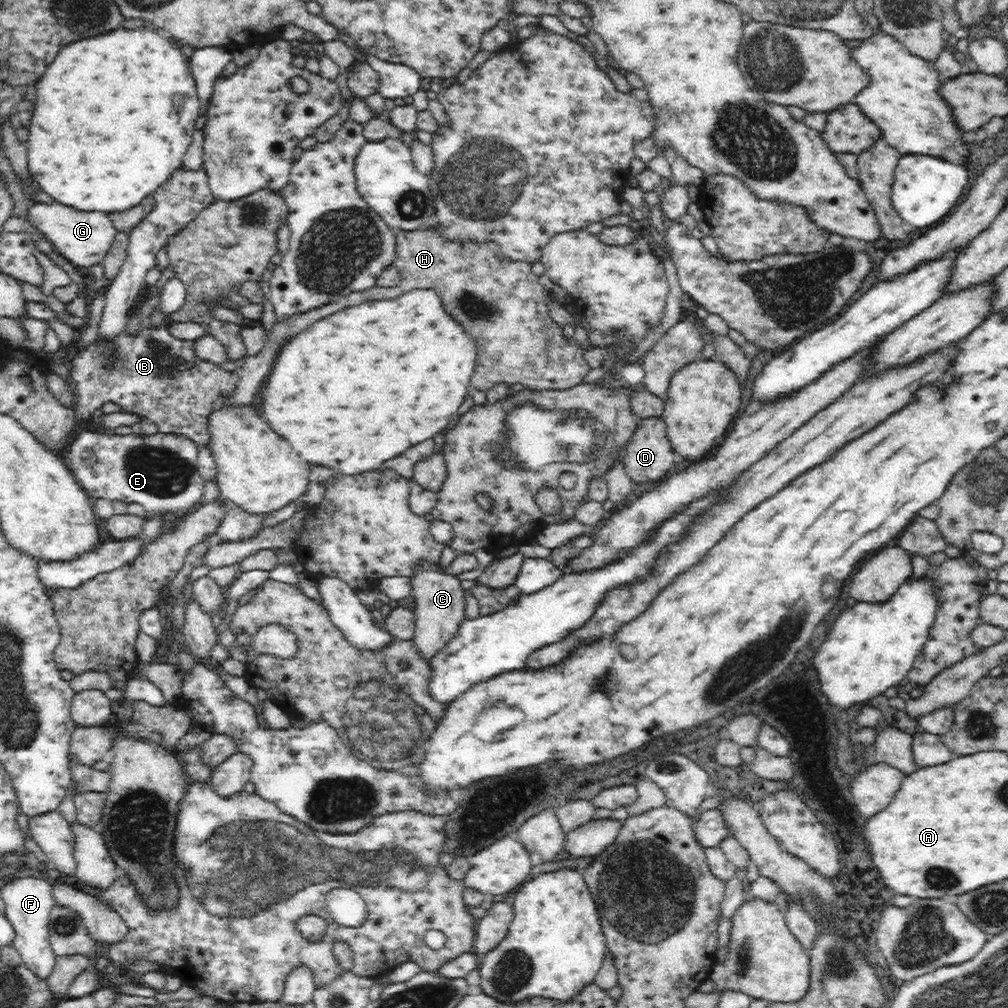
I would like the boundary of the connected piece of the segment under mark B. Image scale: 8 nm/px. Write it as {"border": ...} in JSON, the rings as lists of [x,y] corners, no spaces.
{"border":[[[148,325],[142,326],[140,332],[136,334],[130,334],[124,329],[114,338],[97,338],[72,351],[68,365],[78,392],[78,403],[75,409],[76,424],[90,422],[92,412],[96,408],[101,408],[105,402],[114,402],[120,406],[123,413],[134,415],[137,419],[144,417],[154,421],[158,426],[158,433],[182,434],[193,439],[200,446],[206,446],[210,442],[207,430],[208,414],[228,402],[240,382],[238,369],[224,370],[222,366],[210,360],[198,358],[196,342],[179,340],[164,326],[161,329]]]}

